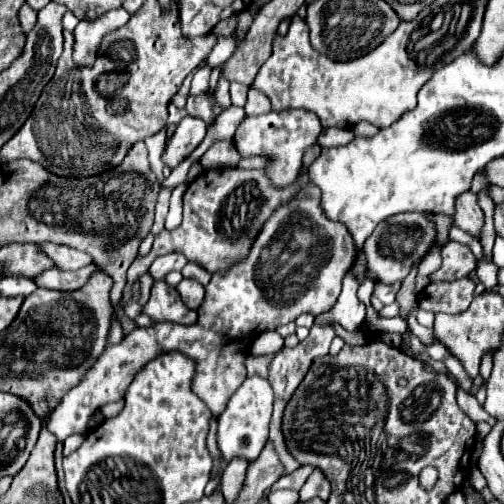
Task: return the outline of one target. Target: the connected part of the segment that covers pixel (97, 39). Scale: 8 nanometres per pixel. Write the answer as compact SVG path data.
M121 7L105 13L93 22L80 21L73 31L73 60L79 65L92 66L98 58L97 49L102 39L116 27L125 25L130 17L131 15Z

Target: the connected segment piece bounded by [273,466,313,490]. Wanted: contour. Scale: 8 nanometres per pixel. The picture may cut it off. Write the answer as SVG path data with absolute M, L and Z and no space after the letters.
M299 466L295 472L285 474L279 482L275 482L273 490L281 490L281 488L293 488L293 490L299 490L299 488L303 486L303 482L309 478L311 472L313 472L311 466Z

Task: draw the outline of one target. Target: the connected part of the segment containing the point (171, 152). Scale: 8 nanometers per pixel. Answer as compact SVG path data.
M185 116L163 146L163 152L161 152L163 164L169 168L177 168L201 144L201 140L205 138L205 132L207 132L207 124L203 120Z

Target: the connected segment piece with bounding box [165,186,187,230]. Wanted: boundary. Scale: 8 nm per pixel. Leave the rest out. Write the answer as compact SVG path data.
M177 186L171 194L171 208L169 208L169 214L167 214L167 220L165 220L167 230L173 230L181 224L181 198L183 198L185 188L187 186Z

